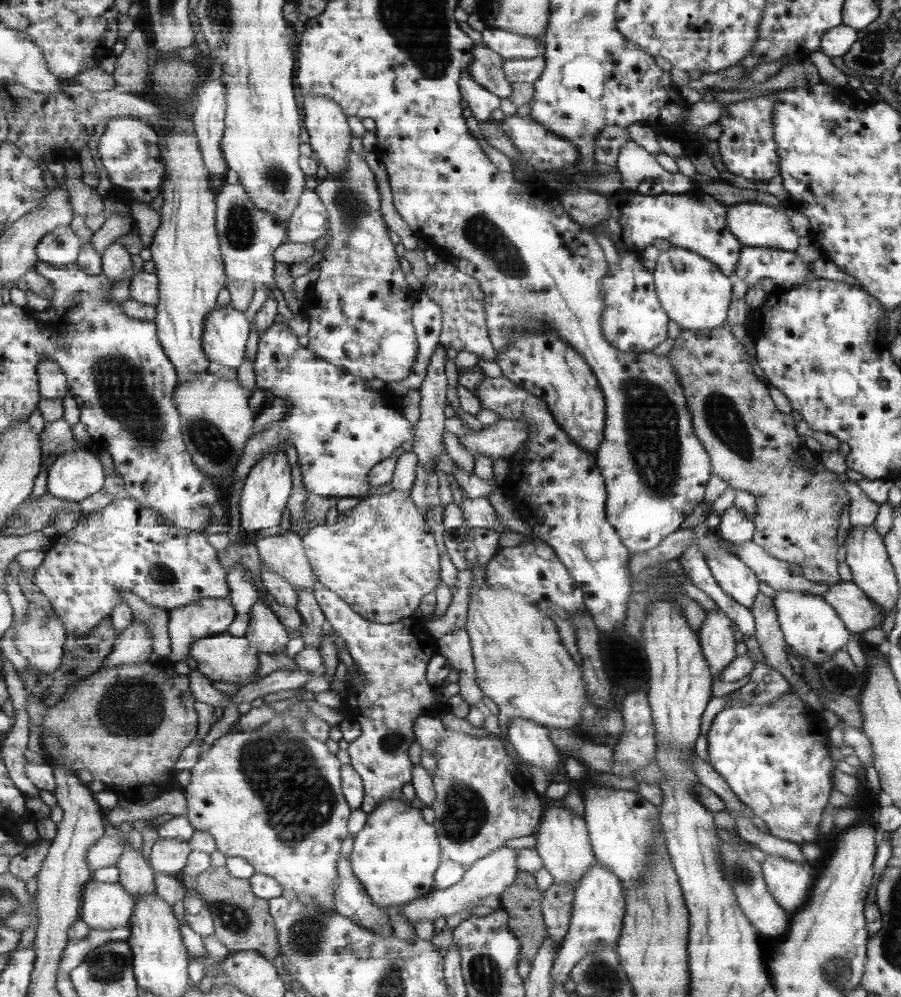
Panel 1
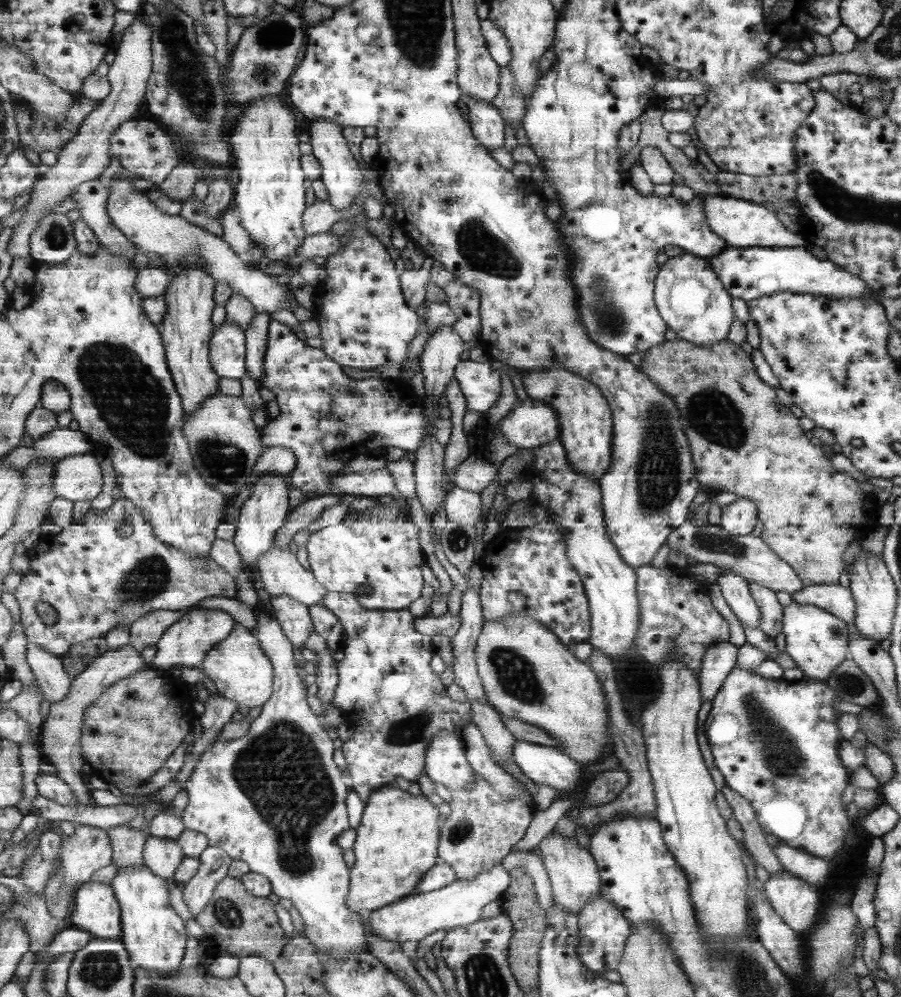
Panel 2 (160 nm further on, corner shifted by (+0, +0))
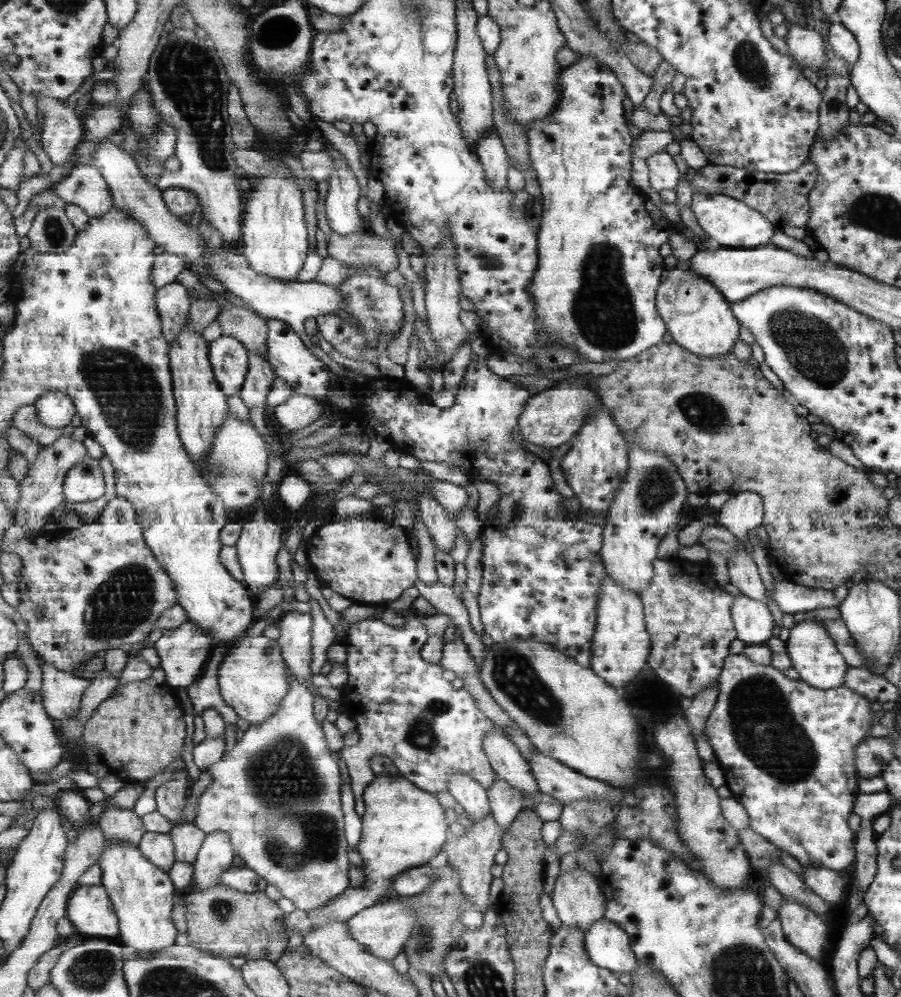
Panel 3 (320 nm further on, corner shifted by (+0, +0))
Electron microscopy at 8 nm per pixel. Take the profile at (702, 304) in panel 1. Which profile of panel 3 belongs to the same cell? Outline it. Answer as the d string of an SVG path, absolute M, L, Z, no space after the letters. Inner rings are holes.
M679 262L676 268L667 270L663 275L657 295L660 315L664 318L667 330L673 340L683 346L685 350L705 358L731 353L738 340L740 324L737 323L736 317L732 314L730 303L724 298L724 295L708 279L693 273L692 268L691 262ZM683 284L699 288L699 292L701 292L701 298L699 298L701 306L695 312L679 310L679 294L681 294Z

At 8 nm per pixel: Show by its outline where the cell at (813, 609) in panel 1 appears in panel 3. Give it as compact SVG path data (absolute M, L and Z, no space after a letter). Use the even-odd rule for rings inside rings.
M805 619L795 622L786 639L785 648L793 670L799 674L802 682L817 690L837 689L844 685L844 677L848 671L847 663L835 648L828 632L822 627L820 620Z

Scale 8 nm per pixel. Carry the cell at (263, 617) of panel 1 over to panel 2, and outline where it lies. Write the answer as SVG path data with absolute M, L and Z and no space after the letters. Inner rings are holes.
M284 594L272 599L272 605L275 612L275 617L269 613L261 612L258 614L258 627L254 628L252 633L260 640L263 650L269 655L272 660L273 668L275 670L273 697L271 701L267 702L262 707L259 717L257 717L250 728L250 733L243 739L236 739L233 741L223 741L221 736L217 737L213 749L210 749L201 757L198 762L195 772L191 775L188 785L185 787L189 796L188 805L183 811L182 820L187 829L195 830L197 832L206 834L209 839L209 844L213 846L220 846L226 850L235 860L243 860L249 863L250 871L265 875L271 882L274 893L280 898L287 898L296 907L300 916L304 920L303 928L304 935L316 945L320 954L329 954L331 959L339 959L339 961L349 961L351 956L367 953L370 951L369 941L366 937L366 928L362 922L362 916L359 913L353 912L348 907L348 894L350 893L350 882L352 879L351 871L347 862L345 862L345 848L339 843L340 836L351 829L351 820L348 812L348 792L350 791L350 782L346 777L345 772L335 764L333 760L333 752L335 752L335 740L333 732L325 728L322 717L318 717L307 700L306 686L301 682L299 670L297 670L297 662L295 662L296 648L307 648L307 641L311 638L315 625L310 614L310 607L305 606L302 602L291 598Z

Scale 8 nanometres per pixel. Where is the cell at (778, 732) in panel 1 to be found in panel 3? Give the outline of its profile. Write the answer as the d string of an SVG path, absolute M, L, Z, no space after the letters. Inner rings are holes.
M742 652L739 654L728 654L724 658L723 669L720 677L717 678L717 693L715 706L711 710L705 723L705 737L711 747L718 766L721 768L724 776L724 785L730 790L731 796L737 800L745 810L749 818L750 827L755 834L762 836L776 846L780 851L787 852L792 856L800 866L810 866L811 868L827 868L833 871L847 868L853 858L853 832L849 830L848 820L851 814L851 808L855 805L857 790L857 776L855 776L855 749L861 743L861 740L868 738L867 733L872 726L871 702L868 699L861 698L855 691L845 688L844 685L837 689L817 690L815 687L798 680L789 680L782 671L776 670L775 667L763 664L757 664Z

